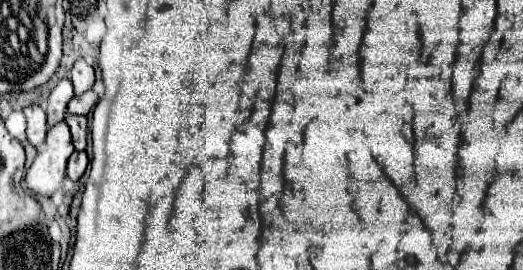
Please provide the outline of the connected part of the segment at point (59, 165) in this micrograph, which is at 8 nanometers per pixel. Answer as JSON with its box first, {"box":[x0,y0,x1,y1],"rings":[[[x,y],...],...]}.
{"box":[26,120,74,196],"rings":[[[66,120],[50,126],[42,150],[38,150],[38,156],[26,172],[26,186],[30,192],[52,196],[66,178],[66,164],[72,152],[74,144]]]}

